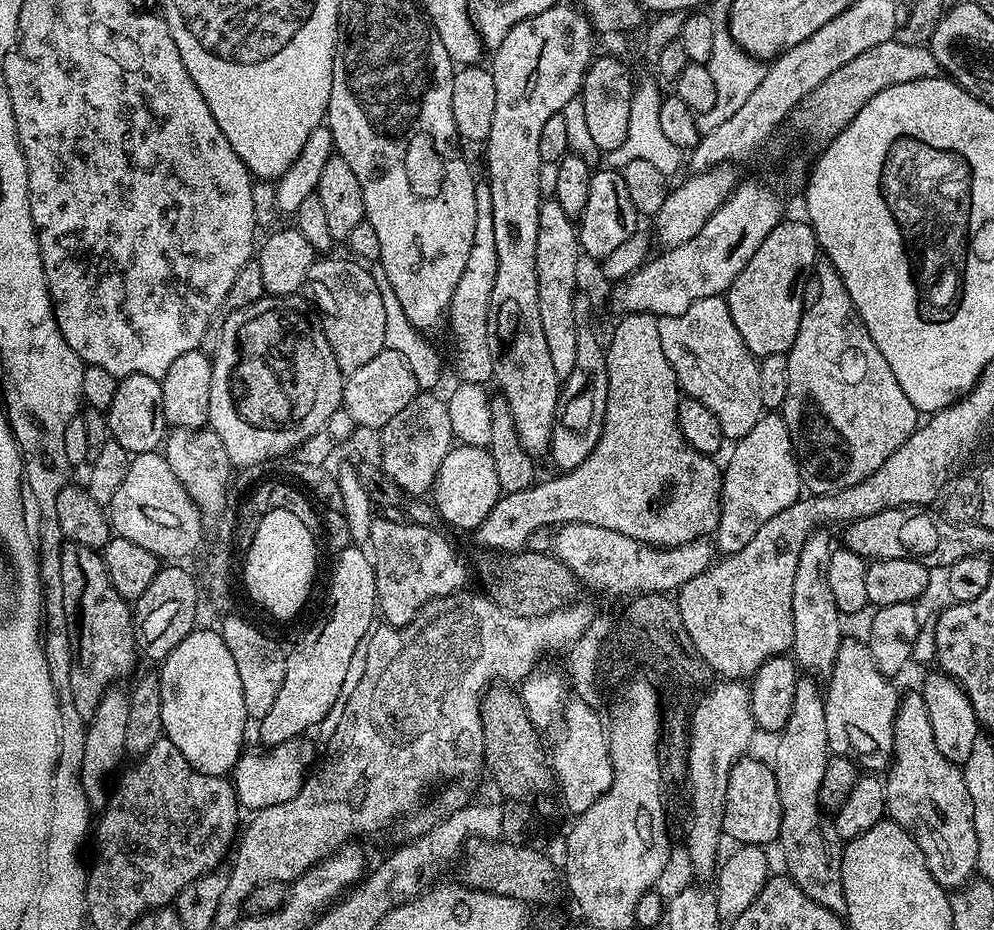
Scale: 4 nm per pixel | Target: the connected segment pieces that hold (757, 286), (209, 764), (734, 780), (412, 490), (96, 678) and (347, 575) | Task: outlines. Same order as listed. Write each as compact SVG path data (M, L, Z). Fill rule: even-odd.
M785 218L766 234L762 246L754 250L754 258L746 262L742 274L728 287L730 318L734 318L734 326L738 326L738 334L742 334L742 342L746 342L753 356L786 354L794 346L806 307L804 287L807 284L809 287L813 279L817 259L818 245L812 225L804 218Z
M193 630L186 638L182 638L182 642L178 642L178 646L174 646L174 650L159 665L158 675L162 686L162 726L164 727L164 736L175 746L178 746L182 754L185 755L186 761L190 762L190 766L196 768L202 774L227 777L235 769L242 753L245 751L244 727L250 724L250 717L246 710L246 702L242 702L242 678L238 678L238 666L234 666L234 658L230 654L226 642L220 636L219 631L200 631Z
M743 758L732 768L728 797L724 807L723 835L736 840L737 845L775 845L780 839L782 806L778 798L776 773L760 760Z
M421 391L394 418L380 429L382 462L380 466L404 492L405 497L420 498L431 493L442 458L454 447L447 403L431 391Z
M65 543L60 549L62 562L62 606L68 623L68 638L72 642L70 666L70 694L74 694L74 706L85 718L98 710L102 694L113 687L123 676L136 668L136 627L132 624L133 605L114 590L104 557L90 546Z
M349 546L336 554L332 561L332 577L328 580L328 621L317 632L306 633L292 649L287 649L284 658L286 674L278 689L278 699L266 718L258 722L260 740L265 746L304 736L307 728L315 729L326 717L333 715L345 691L350 658L358 642L373 631L372 619L377 619L378 605L371 555L363 547Z

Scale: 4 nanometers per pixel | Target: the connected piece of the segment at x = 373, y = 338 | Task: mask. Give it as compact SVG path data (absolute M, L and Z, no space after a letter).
M318 258L310 266L306 292L318 313L326 342L330 342L330 350L334 350L341 372L349 374L362 370L370 358L385 349L386 315L380 293L381 281L375 280L364 269L367 267L355 259L328 259L332 258Z

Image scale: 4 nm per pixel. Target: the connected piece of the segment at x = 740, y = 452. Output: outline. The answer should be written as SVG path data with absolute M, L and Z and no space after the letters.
M783 415L761 416L758 422L754 422L754 430L735 441L731 448L728 465L725 463L722 468L720 517L714 533L715 551L724 556L742 550L765 522L770 522L774 514L782 514L782 510L802 495L800 464L796 461L790 430Z

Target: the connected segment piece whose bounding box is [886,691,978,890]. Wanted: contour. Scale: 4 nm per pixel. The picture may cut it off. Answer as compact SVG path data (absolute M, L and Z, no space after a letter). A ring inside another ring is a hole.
M919 691L905 695L901 699L896 717L894 718L894 746L890 757L892 769L886 775L886 787L888 789L888 810L887 815L898 826L902 826L918 842L922 854L926 858L926 866L930 874L945 888L945 890L960 890L965 887L977 875L976 859L978 858L978 834L974 834L974 806L970 802L970 790L966 790L966 778L964 777L961 765L951 764L950 761L938 750L938 745L934 743L934 730L930 727L930 710L926 710L926 702Z

